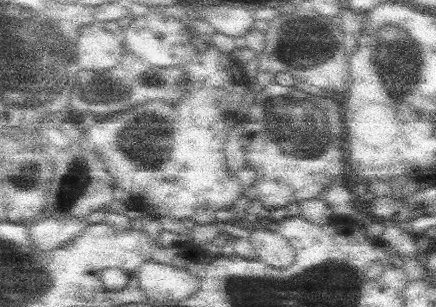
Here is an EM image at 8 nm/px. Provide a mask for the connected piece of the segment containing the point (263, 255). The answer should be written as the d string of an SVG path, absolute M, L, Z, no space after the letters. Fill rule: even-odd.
M252 229L252 246L258 261L271 268L288 268L295 261L295 248L285 236L272 230Z

